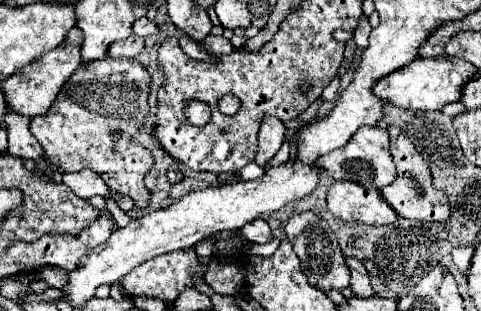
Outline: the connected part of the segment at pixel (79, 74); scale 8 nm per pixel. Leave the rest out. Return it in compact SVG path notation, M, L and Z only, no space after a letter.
M107 58L99 60L99 64L91 64L91 68L79 68L61 88L53 106L47 114L31 118L31 132L43 146L47 158L63 166L65 172L79 172L83 168L91 168L99 176L103 176L105 184L121 194L127 194L135 200L139 210L145 210L151 200L151 192L145 188L145 174L153 168L155 158L153 152L133 142L133 134L145 124L149 114L149 98L151 92L151 74L141 62L135 58Z

